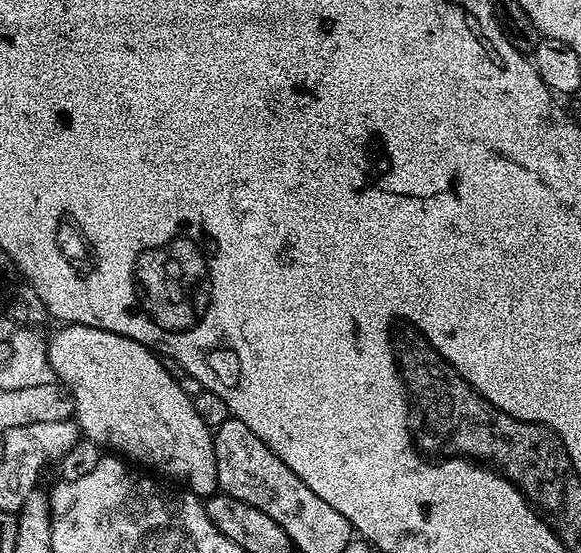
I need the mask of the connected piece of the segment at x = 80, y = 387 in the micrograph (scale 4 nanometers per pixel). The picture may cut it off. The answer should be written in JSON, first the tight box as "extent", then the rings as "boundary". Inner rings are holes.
{"extent":[46,324,218,499],"boundary":[[[68,324],[58,327],[48,337],[46,351],[55,378],[74,399],[73,419],[78,422],[85,440],[95,441],[131,462],[139,461],[134,462],[139,466],[155,465],[164,476],[171,477],[174,481],[183,481],[186,484],[183,486],[197,497],[205,499],[214,496],[218,489],[214,434],[204,419],[196,415],[193,396],[182,390],[183,382],[172,379],[164,371],[159,354],[147,345],[112,331],[104,331],[100,327]]]}

